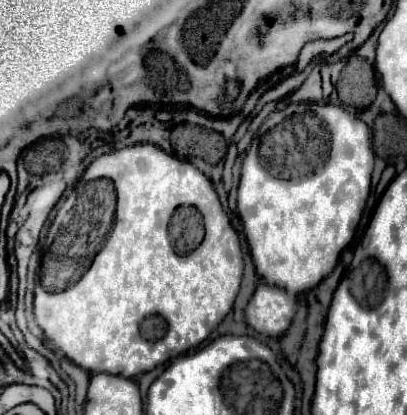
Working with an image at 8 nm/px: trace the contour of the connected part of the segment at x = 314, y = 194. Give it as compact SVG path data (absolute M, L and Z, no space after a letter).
M300 103L300 105L288 105L282 111L274 111L262 123L262 127L258 129L258 133L256 133L248 153L246 153L246 159L244 159L242 171L240 171L240 185L238 185L238 213L240 213L242 223L244 223L244 231L246 231L250 253L252 253L252 259L254 259L254 265L256 265L256 273L268 285L284 287L288 293L308 291L308 289L316 287L322 279L326 279L332 273L342 249L352 241L354 229L360 223L362 211L364 211L364 205L366 205L366 199L368 199L368 193L370 193L372 169L374 169L374 153L372 153L372 147L370 147L368 125L362 119L350 115L346 109L342 109L338 105L330 105L330 103L328 105Z

